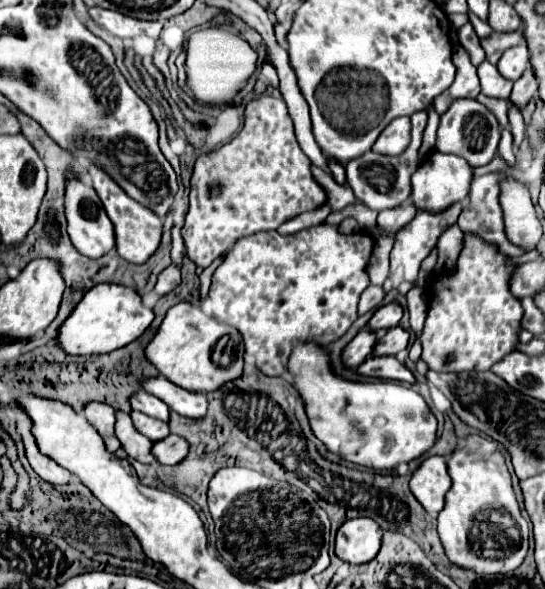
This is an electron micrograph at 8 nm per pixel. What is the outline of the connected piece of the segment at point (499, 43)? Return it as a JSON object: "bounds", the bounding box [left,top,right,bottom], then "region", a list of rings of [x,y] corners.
{"bounds":[481,30,525,64],"region":[[[515,30],[515,32],[493,32],[491,38],[487,40],[481,40],[483,48],[485,48],[485,54],[487,54],[487,60],[491,64],[497,64],[497,60],[503,56],[503,52],[515,44],[521,44],[525,42],[525,36],[523,36],[523,30]]]}

